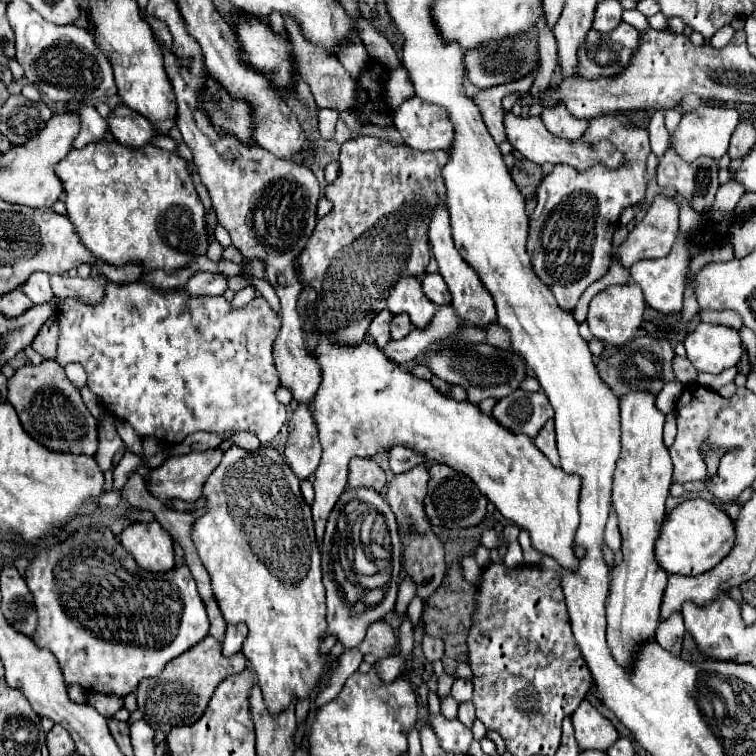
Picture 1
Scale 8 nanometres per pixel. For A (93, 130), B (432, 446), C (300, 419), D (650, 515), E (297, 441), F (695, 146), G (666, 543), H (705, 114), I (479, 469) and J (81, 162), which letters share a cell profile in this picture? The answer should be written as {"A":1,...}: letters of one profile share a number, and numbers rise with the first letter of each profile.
{"A":1,"B":2,"C":3,"D":4,"E":3,"F":5,"G":6,"H":5,"I":2,"J":7}

